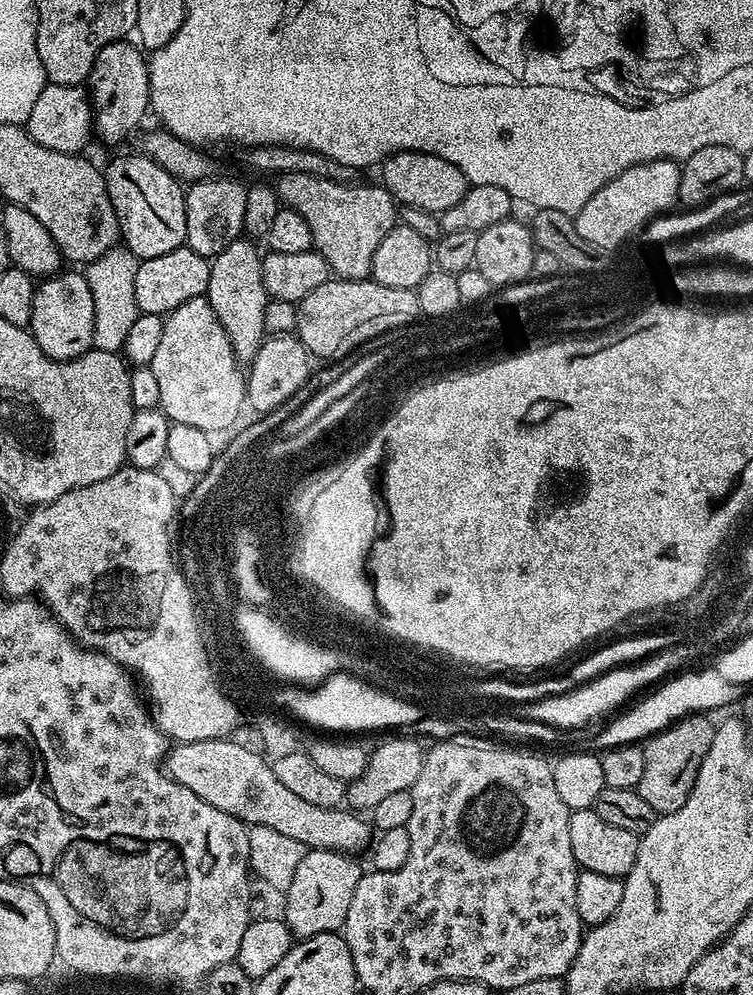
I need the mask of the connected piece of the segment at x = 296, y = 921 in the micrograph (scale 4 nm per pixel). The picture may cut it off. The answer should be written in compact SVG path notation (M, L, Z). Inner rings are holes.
M309 848L304 853L294 878L290 878L288 891L282 900L288 903L288 909L282 913L282 919L292 931L293 937L303 938L323 932L340 932L350 911L350 902L354 899L354 890L362 875L362 867L355 855L321 848Z

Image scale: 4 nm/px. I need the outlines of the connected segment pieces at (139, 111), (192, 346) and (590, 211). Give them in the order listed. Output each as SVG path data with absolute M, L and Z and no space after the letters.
M121 38L102 46L94 58L92 73L86 81L90 89L94 132L96 136L100 135L104 144L122 143L132 131L135 133L141 127L139 124L143 122L144 115L149 115L150 112L148 60L143 56L145 53L130 41L131 39Z
M207 295L182 302L182 306L164 317L162 338L158 338L158 350L154 350L150 367L154 370L154 379L158 381L158 390L162 394L159 409L167 414L173 424L198 426L198 430L209 434L227 433L233 427L231 424L239 418L240 411L245 411L246 372L241 361L236 359L230 338L226 330L222 330L222 322L218 322L218 314L214 314Z
M651 160L627 168L625 172L618 174L618 178L606 182L606 186L602 186L602 190L598 190L598 194L594 194L594 198L590 198L590 202L586 202L586 206L582 206L582 210L575 213L577 233L588 243L596 240L595 244L616 244L620 236L628 236L628 232L632 232L632 228L636 228L640 220L644 221L644 216L649 216L652 220L653 213L658 210L667 213L672 208L671 204L675 205L680 199L680 170L681 165L675 160Z

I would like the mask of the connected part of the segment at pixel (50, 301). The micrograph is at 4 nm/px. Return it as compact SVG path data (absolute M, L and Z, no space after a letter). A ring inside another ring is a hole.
M61 271L49 276L37 287L30 331L38 346L50 358L72 360L93 347L96 338L94 294L90 294L88 277L83 271Z

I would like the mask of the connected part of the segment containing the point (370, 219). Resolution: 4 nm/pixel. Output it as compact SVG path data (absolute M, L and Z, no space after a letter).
M290 174L277 175L274 187L280 196L283 207L298 210L302 218L306 218L310 226L310 234L314 234L313 249L322 254L328 263L328 271L333 277L341 280L366 280L372 275L372 263L374 262L374 250L382 243L382 238L390 229L398 223L398 204L392 195L382 186L376 188L372 184L357 182L355 184L343 184L342 182L330 182L330 178L314 178L314 174Z

